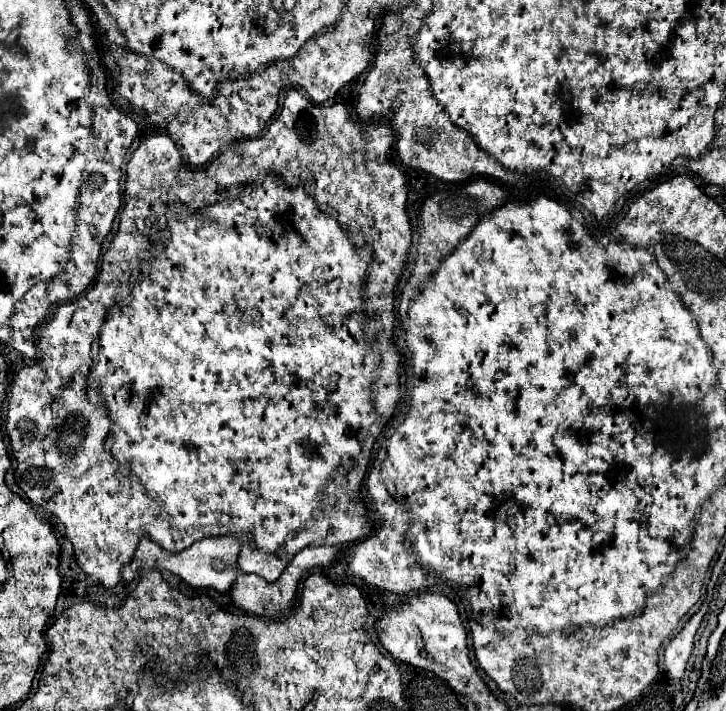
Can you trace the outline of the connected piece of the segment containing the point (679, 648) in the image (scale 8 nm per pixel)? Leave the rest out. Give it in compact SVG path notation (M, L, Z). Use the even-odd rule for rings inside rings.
M700 608L682 628L682 632L678 632L672 642L666 646L664 650L664 670L668 672L670 678L682 678L684 676L684 668L686 668L686 662L690 658L690 652L692 652L692 646L694 646L694 634L702 622L702 616L706 614L708 608Z

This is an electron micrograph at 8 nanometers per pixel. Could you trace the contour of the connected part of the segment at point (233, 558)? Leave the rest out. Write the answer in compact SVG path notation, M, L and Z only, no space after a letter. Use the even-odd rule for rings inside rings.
M142 536L134 558L126 567L124 566L121 576L122 579L129 582L140 570L152 570L156 566L156 570L172 572L172 574L180 576L184 582L208 582L208 588L214 588L218 592L230 592L234 580L240 576L240 570L238 570L240 550L242 550L242 540L238 540L238 536L202 538L178 554L166 552L164 548L154 544L150 540L150 536Z

